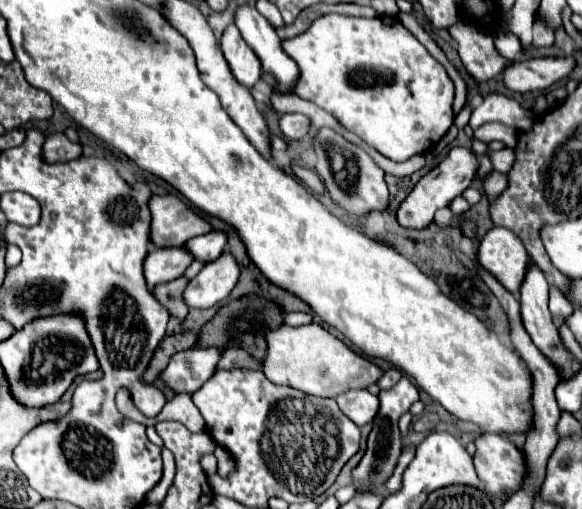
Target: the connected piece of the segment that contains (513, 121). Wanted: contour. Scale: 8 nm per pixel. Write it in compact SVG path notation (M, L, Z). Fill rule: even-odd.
M487 95L483 103L473 109L471 129L477 129L489 121L505 123L517 131L531 131L535 123L531 111L523 109L513 97L503 97L503 95Z

